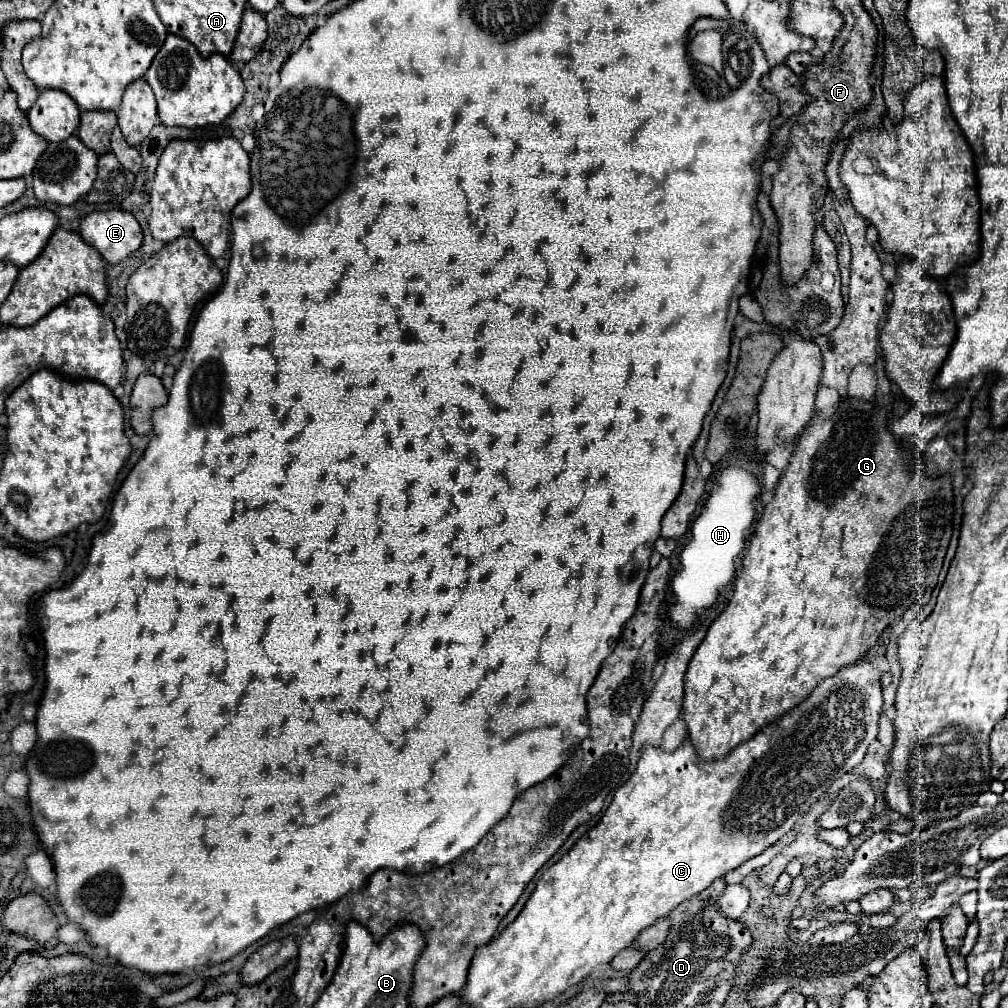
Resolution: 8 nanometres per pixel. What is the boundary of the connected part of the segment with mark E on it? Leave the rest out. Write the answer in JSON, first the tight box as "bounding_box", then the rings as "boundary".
{"bounding_box":[80,212,142,264],"boundary":[[[92,212],[80,222],[80,236],[100,250],[108,264],[118,264],[142,246],[142,228],[130,212]]]}

